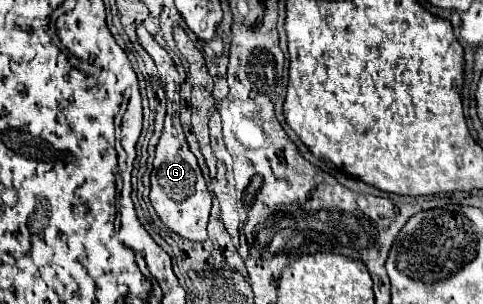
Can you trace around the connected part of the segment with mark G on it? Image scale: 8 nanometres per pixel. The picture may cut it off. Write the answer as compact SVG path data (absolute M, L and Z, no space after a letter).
M142 25L136 27L136 35L138 35L140 45L146 49L146 53L154 59L154 63L158 67L158 75L160 75L160 81L164 85L166 103L168 103L166 105L164 129L162 129L162 137L156 145L154 169L152 169L152 175L150 175L150 201L152 201L154 211L162 219L162 223L166 227L170 227L174 233L178 233L180 237L184 237L188 241L204 241L208 237L206 235L206 225L208 225L208 215L210 215L210 207L212 207L212 197L210 197L210 191L206 189L206 181L200 173L196 157L188 149L186 137L182 133L180 95L178 95L180 77L178 77L176 65L174 65L172 57L168 55L168 51L162 49Z

